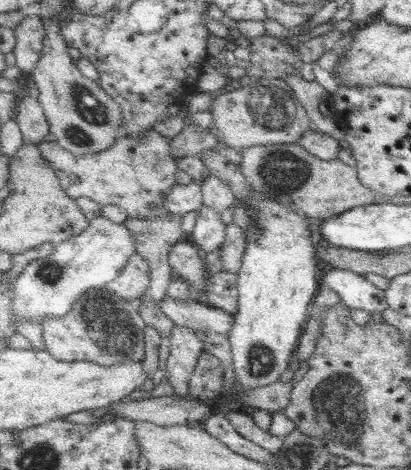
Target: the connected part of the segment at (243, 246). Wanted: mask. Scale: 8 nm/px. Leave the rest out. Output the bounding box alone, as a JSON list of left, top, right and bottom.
[220,222,249,273]

